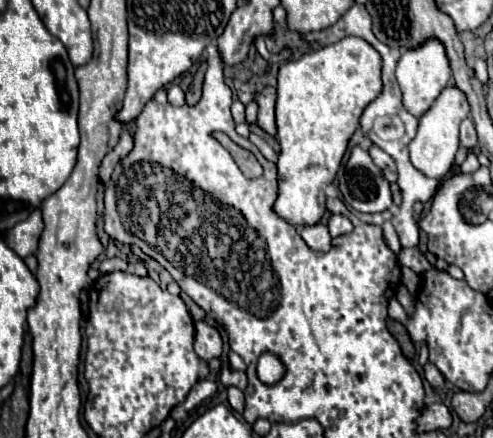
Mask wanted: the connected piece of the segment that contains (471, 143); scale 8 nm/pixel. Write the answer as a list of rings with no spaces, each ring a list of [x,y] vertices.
[[[465,118],[461,122],[461,134],[459,134],[459,142],[465,148],[475,148],[477,146],[477,132],[475,132],[475,124],[471,118]]]

